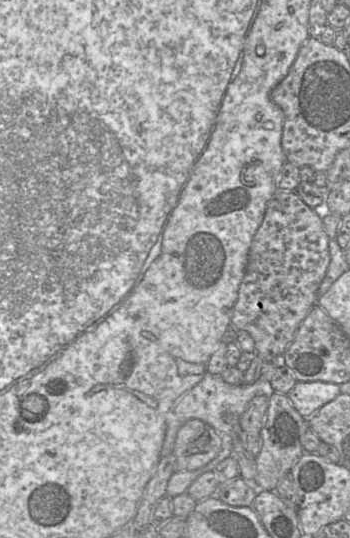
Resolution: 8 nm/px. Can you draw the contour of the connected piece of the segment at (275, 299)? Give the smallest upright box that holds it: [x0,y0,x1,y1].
[231,189,330,362]

